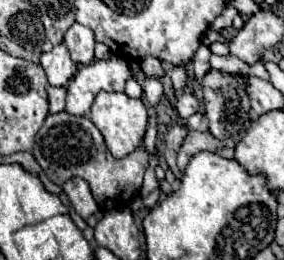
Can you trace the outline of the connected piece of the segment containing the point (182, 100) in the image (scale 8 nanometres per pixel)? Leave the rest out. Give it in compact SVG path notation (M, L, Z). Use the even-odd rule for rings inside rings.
M181 94L177 98L177 104L175 104L175 110L177 114L187 120L191 114L195 114L199 110L199 100L193 96L193 94Z

